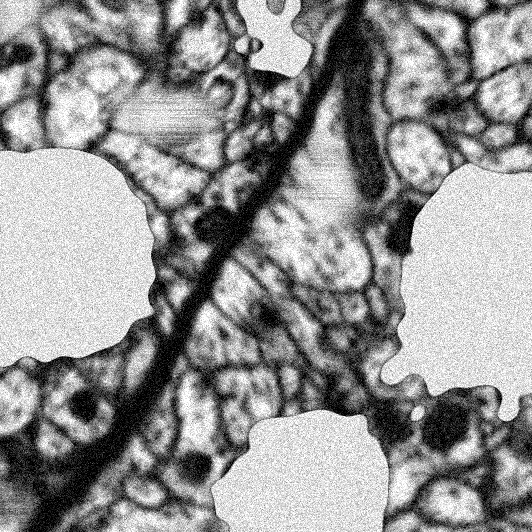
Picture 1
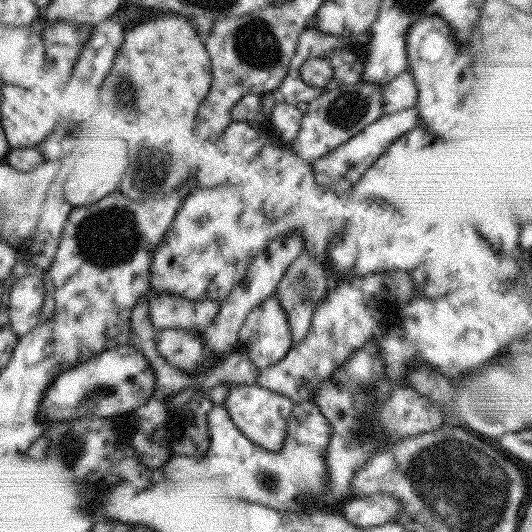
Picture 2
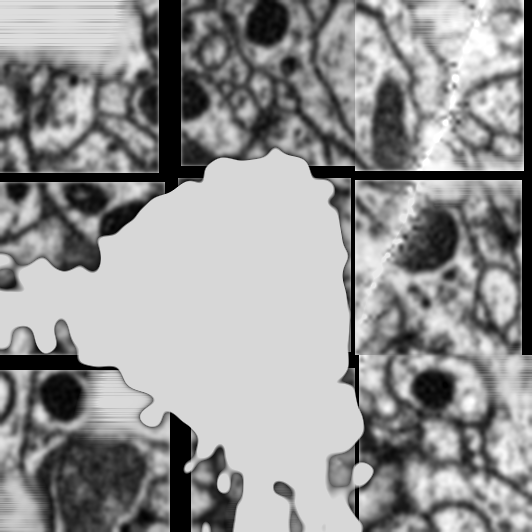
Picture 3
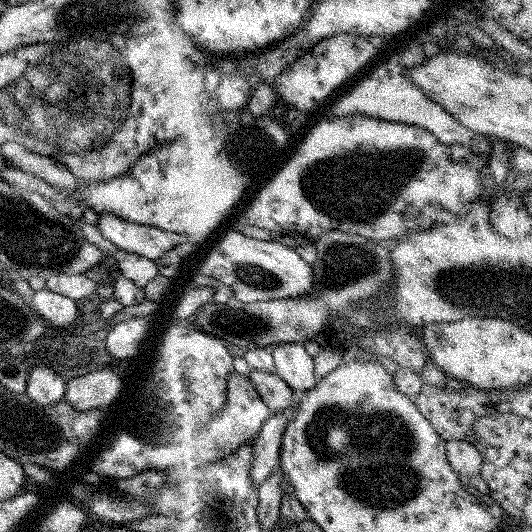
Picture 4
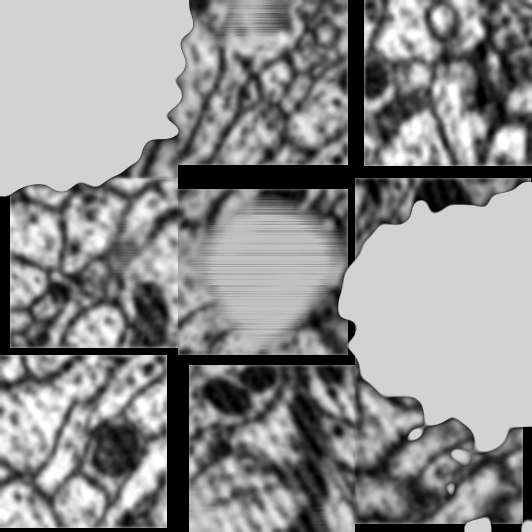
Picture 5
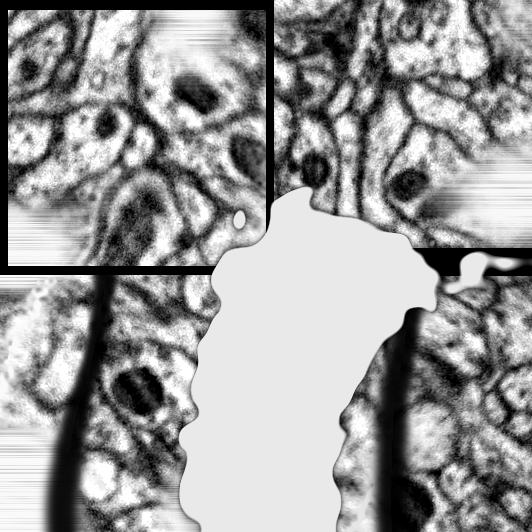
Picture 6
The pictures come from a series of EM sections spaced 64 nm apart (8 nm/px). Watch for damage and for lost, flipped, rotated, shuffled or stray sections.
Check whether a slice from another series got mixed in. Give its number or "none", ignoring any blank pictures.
4

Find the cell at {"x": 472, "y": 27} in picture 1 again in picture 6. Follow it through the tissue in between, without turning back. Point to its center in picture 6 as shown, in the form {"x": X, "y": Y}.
{"x": 527, "y": 331}

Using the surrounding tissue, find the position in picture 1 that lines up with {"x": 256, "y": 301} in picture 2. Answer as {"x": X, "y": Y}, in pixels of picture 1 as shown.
{"x": 251, "y": 269}

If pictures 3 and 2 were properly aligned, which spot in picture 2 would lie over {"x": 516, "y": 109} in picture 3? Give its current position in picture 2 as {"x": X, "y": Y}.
{"x": 7, "y": 123}

